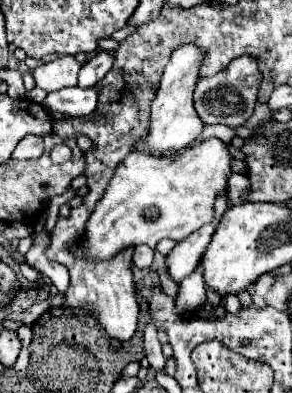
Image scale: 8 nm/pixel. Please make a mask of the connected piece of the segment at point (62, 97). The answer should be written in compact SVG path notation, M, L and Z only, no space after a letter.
M95 87L61 89L55 93L49 93L47 99L43 101L43 107L47 111L59 111L69 117L87 117L97 107L97 95L99 93Z

